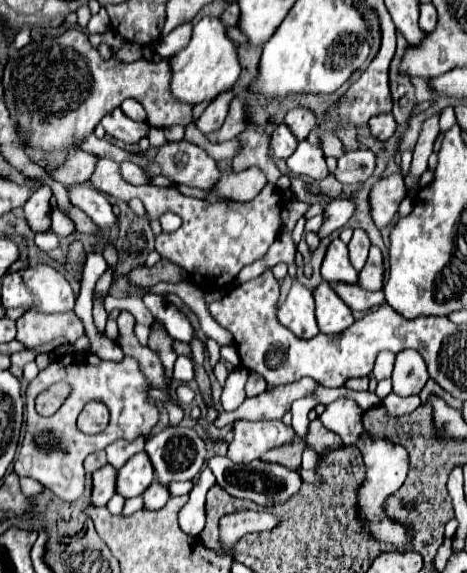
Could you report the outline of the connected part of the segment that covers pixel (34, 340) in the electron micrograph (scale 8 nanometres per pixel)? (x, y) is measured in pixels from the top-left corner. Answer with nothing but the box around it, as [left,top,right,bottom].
[17,310,83,348]

